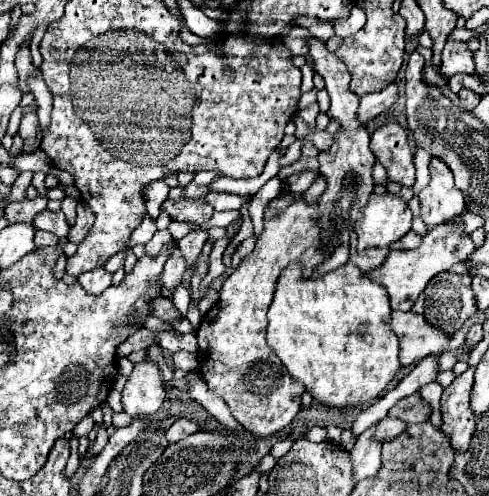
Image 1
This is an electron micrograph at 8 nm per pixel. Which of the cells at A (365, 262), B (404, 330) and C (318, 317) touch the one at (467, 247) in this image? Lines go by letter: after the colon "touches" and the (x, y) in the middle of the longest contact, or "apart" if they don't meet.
A: touches (379, 265)
B: touches (402, 310)
C: touches (381, 286)

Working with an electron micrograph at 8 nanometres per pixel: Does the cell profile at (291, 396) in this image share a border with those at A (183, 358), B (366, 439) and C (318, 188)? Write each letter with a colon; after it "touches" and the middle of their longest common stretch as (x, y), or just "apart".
A: touches (198, 360)
B: apart
C: touches (306, 200)

